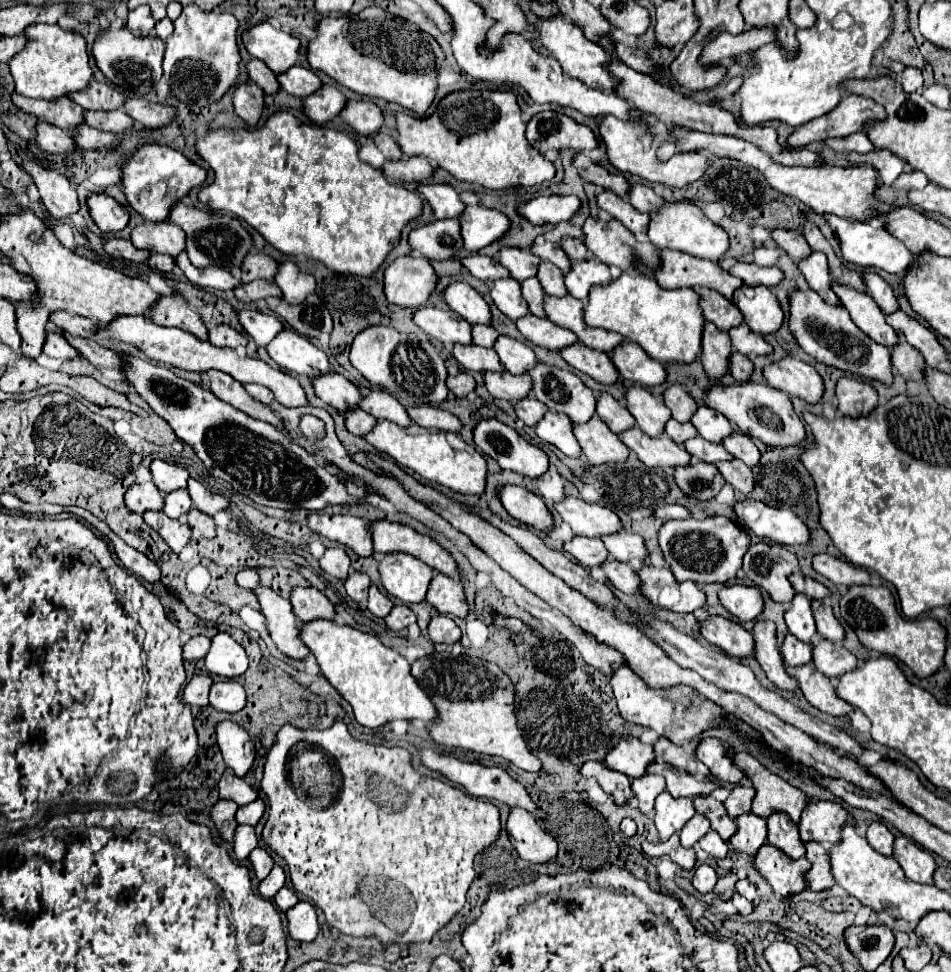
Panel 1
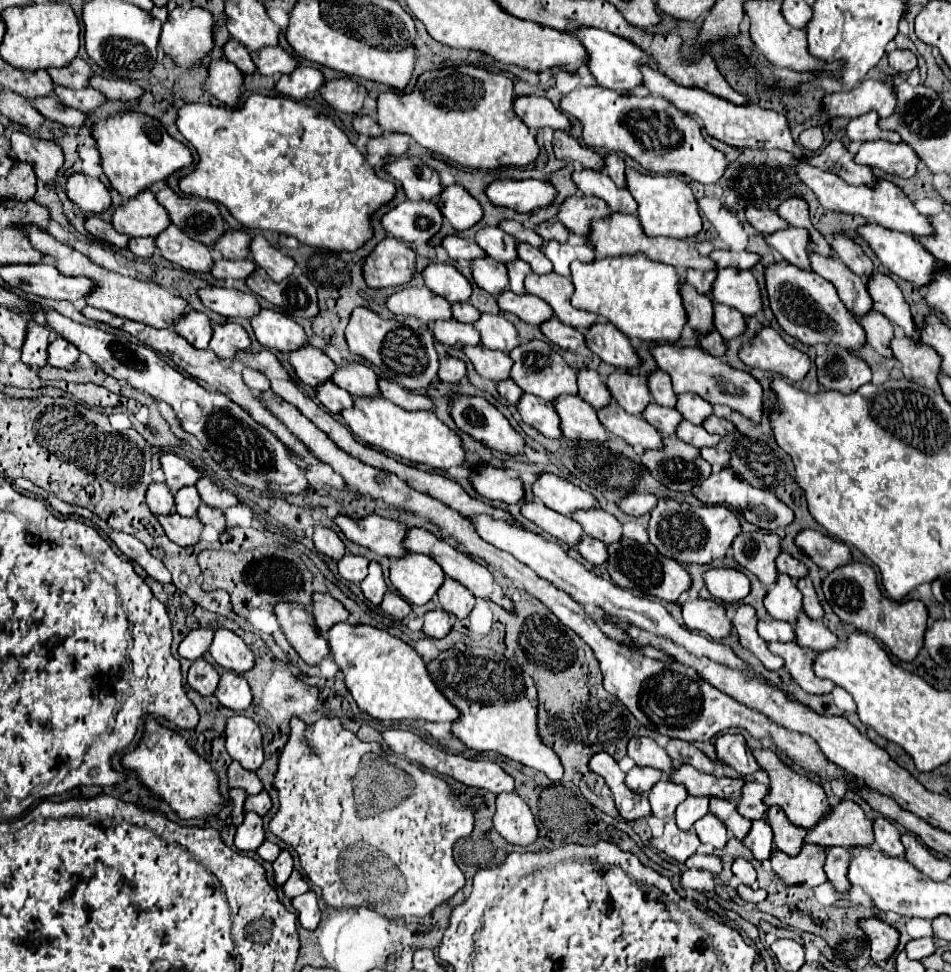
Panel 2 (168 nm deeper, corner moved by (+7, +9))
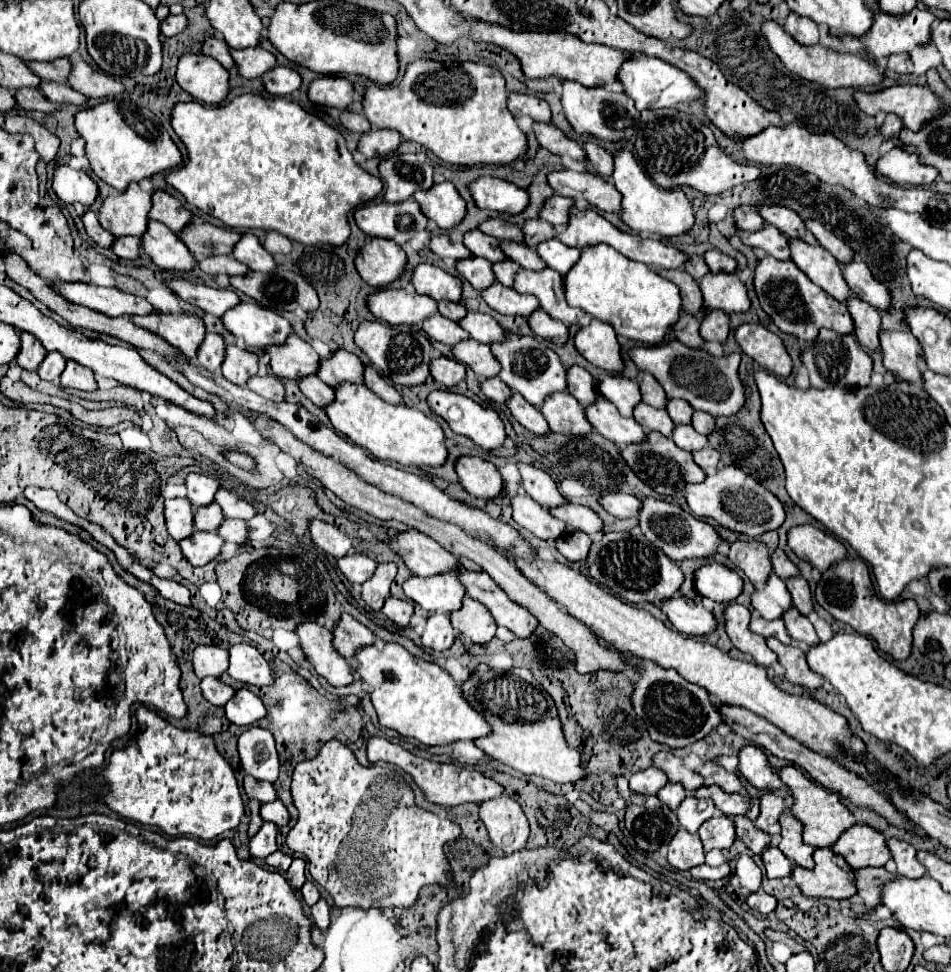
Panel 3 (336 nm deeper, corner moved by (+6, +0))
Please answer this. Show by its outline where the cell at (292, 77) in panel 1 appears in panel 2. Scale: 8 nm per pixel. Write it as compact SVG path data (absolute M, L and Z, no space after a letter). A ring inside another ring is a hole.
M274 45L274 47L262 47L260 51L252 51L250 53L252 63L256 65L260 75L268 75L268 77L278 77L282 73L292 71L298 63L292 55L288 55L282 47Z

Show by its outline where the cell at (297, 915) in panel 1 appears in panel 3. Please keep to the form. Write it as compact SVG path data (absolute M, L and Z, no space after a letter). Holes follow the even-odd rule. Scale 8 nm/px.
M323 898L317 904L311 906L311 920L321 930L325 930L329 926L329 906L327 906L327 902Z

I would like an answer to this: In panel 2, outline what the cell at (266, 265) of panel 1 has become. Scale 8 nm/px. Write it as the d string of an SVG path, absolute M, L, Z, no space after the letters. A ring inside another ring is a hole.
M224 231L222 237L212 245L212 249L220 251L224 259L246 259L250 257L248 241L250 233L246 231Z

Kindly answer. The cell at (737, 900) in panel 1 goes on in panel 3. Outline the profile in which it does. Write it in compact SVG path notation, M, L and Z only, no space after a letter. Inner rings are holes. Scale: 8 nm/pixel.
M759 890L759 892L755 892L755 894L749 894L747 904L749 904L749 908L753 908L753 910L757 910L757 912L761 912L761 914L769 914L769 912L775 910L777 900L775 900L771 894Z

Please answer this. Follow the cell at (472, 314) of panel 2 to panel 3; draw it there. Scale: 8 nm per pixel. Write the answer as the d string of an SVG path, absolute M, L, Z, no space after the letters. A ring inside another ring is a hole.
M441 300L441 302L439 302L439 312L441 312L443 316L455 320L455 322L459 322L459 320L463 320L463 318L467 316L467 310L465 310L463 304L459 304L459 302L449 302L449 300L445 300L445 302Z

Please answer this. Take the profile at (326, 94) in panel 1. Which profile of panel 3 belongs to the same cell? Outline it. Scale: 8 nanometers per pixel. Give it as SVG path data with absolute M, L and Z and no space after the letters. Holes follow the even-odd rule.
M277 66L269 70L267 74L263 74L261 80L265 82L265 90L271 96L289 96L301 86L301 76L295 70L285 66Z

